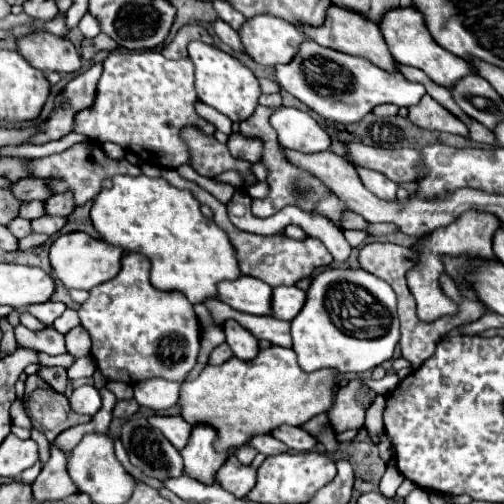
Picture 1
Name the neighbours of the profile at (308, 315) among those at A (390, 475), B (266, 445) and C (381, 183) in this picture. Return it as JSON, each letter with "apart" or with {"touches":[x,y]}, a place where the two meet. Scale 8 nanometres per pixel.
{"A":"apart","B":"apart","C":"apart"}

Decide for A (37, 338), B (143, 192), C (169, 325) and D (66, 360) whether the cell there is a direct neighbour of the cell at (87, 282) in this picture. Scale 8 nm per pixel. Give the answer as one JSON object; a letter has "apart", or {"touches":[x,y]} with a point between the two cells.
{"A":"apart","B":{"touches":[112,244]},"C":{"touches":[111,277]},"D":"apart"}

